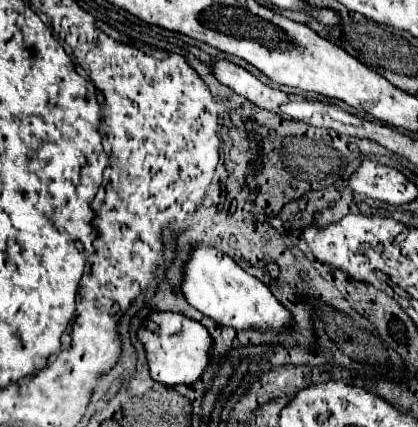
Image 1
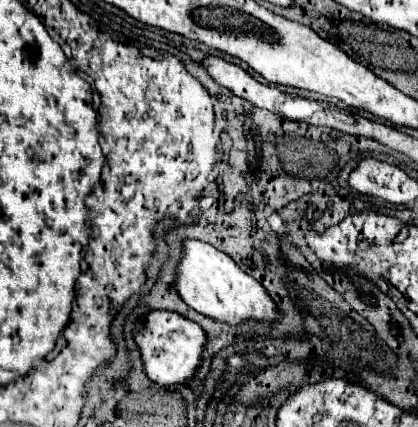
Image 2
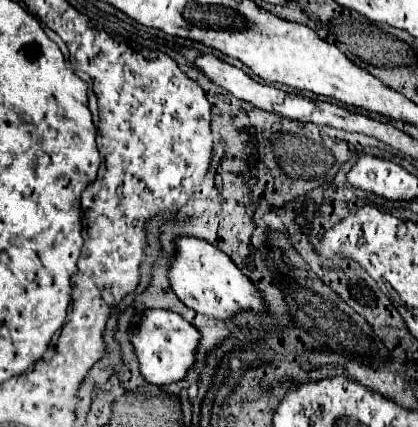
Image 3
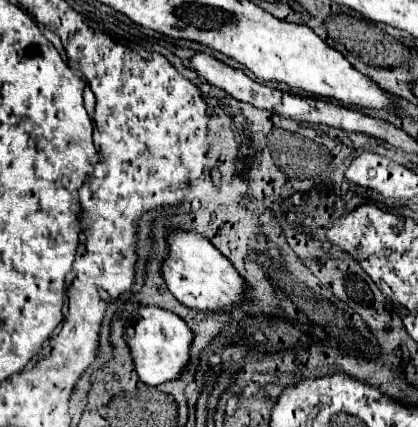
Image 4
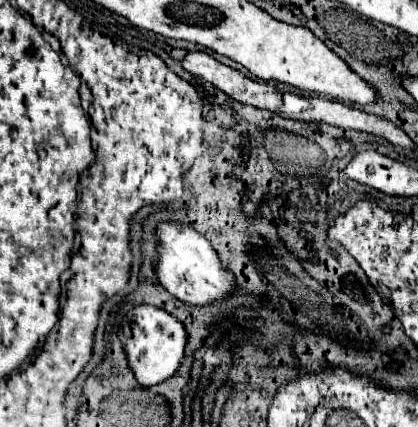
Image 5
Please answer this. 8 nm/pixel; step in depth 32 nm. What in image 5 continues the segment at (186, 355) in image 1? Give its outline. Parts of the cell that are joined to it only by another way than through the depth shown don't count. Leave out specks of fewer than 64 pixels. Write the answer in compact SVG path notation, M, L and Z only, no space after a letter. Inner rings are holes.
M150 304L136 306L132 312L128 312L128 320L130 320L130 332L124 334L122 330L120 340L124 344L128 364L136 380L142 386L154 386L172 378L184 360L184 350L188 344L188 332L184 324L176 320L172 314L168 314L166 310Z

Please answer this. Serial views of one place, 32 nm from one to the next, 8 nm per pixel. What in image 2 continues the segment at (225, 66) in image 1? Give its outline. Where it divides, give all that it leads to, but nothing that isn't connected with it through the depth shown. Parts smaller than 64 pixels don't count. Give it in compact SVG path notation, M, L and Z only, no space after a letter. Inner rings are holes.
M208 56L202 64L208 68L208 74L220 86L232 90L236 96L252 102L258 108L278 112L278 106L286 100L286 94L282 90L258 82L254 76L250 76L250 72L246 72L240 66L230 64L218 56Z

